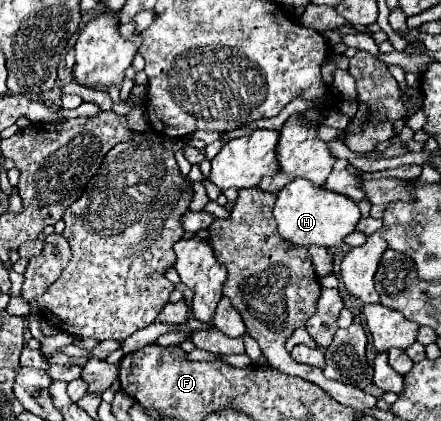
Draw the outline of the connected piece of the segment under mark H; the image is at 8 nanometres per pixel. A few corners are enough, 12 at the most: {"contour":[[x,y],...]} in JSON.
{"contour":[[294,179],[276,195],[288,243],[338,247],[360,209],[344,195]]}

